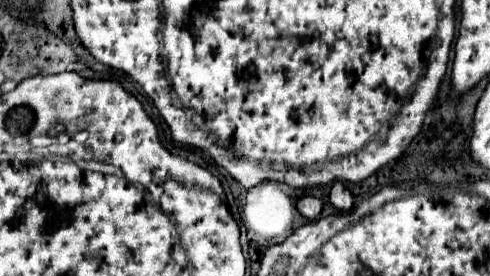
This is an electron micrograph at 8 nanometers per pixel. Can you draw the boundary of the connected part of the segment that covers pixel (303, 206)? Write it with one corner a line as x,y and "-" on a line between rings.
304,195
298,199
296,203
296,209
306,217
306,219
316,219
322,211
322,201
318,197
312,197
312,195

